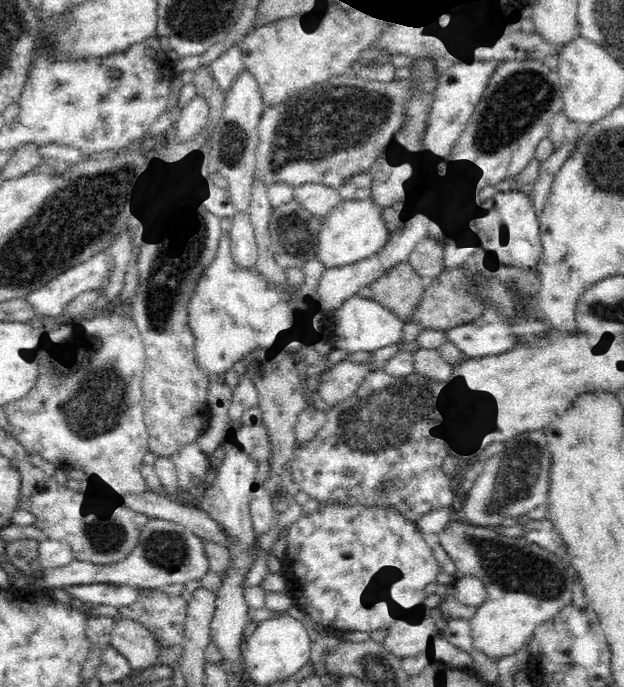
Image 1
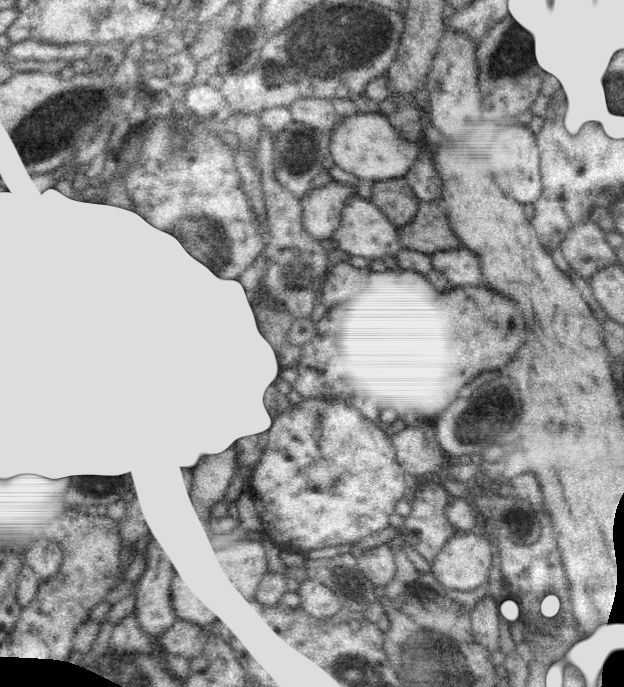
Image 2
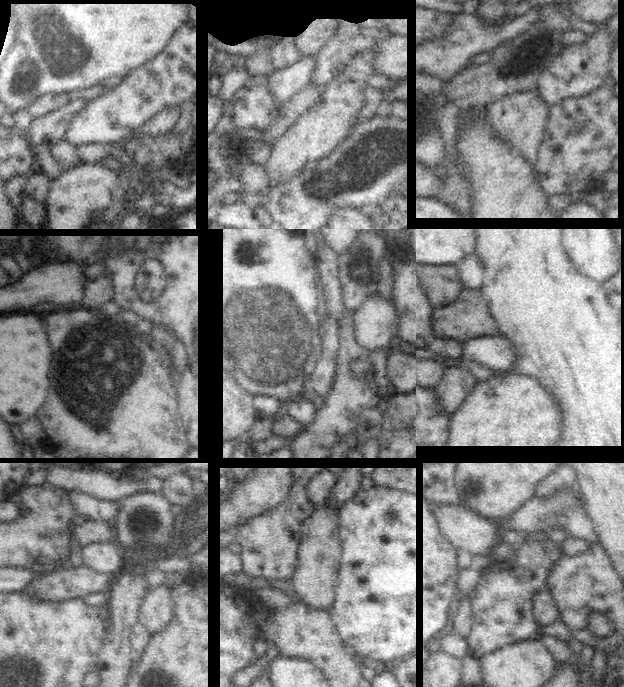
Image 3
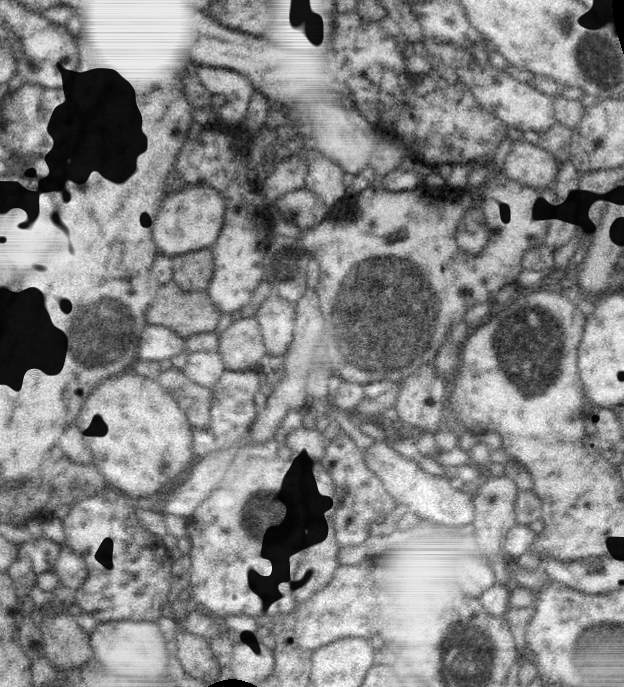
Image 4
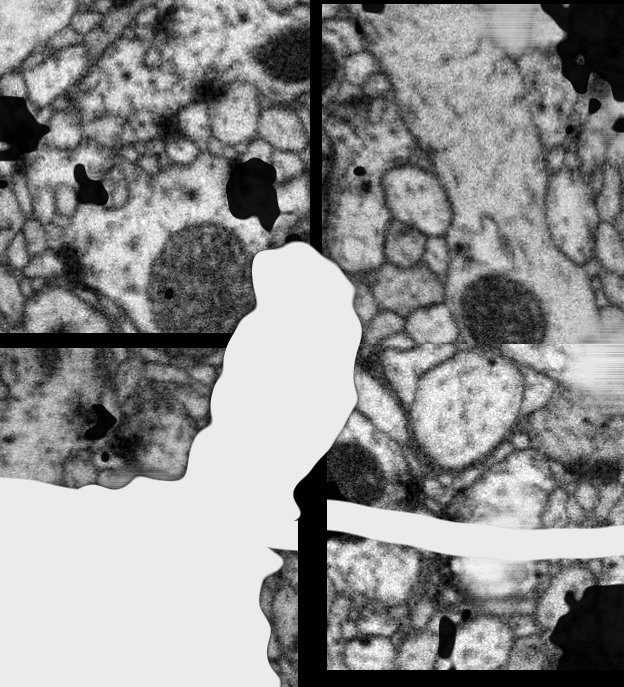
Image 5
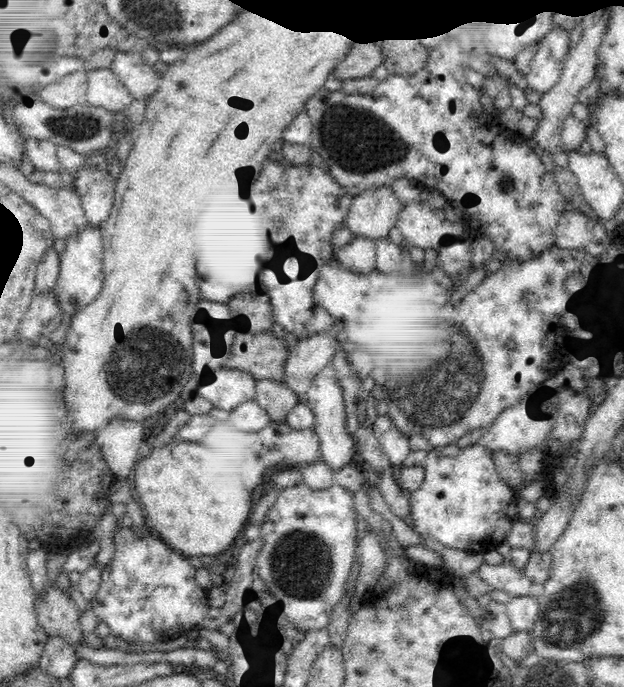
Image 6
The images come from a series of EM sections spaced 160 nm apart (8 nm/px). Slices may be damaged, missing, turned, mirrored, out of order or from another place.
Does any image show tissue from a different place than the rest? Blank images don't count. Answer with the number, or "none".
none

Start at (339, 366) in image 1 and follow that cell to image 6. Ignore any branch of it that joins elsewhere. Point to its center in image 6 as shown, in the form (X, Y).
(303, 359)

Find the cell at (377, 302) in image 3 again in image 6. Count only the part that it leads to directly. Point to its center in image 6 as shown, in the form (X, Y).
(325, 399)

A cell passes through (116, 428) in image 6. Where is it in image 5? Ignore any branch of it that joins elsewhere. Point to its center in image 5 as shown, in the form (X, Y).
(539, 387)

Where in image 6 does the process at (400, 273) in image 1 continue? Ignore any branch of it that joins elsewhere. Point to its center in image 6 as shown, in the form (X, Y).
(250, 306)

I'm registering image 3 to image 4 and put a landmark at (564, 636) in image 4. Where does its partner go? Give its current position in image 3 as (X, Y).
(61, 658)

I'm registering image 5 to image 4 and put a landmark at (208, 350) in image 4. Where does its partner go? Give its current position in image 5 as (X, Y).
(398, 330)

